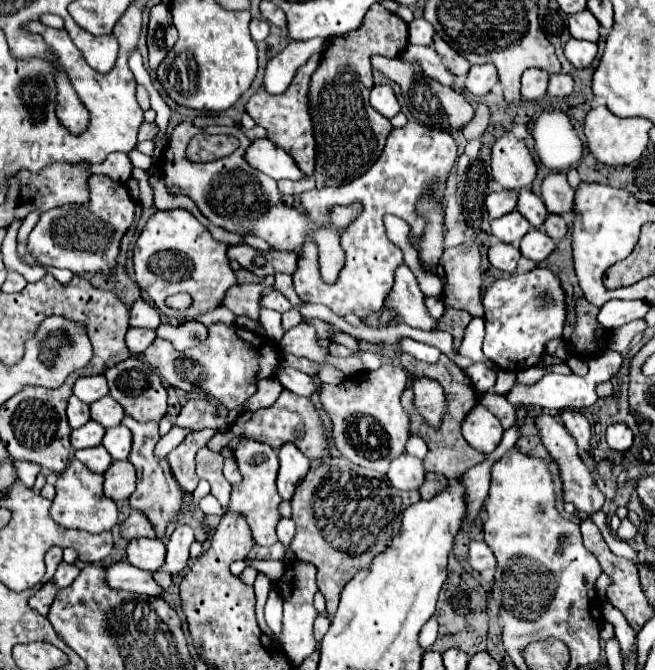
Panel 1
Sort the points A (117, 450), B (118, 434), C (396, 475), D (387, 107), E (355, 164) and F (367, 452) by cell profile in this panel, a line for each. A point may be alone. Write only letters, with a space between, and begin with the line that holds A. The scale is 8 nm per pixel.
A B
C
D
E
F

